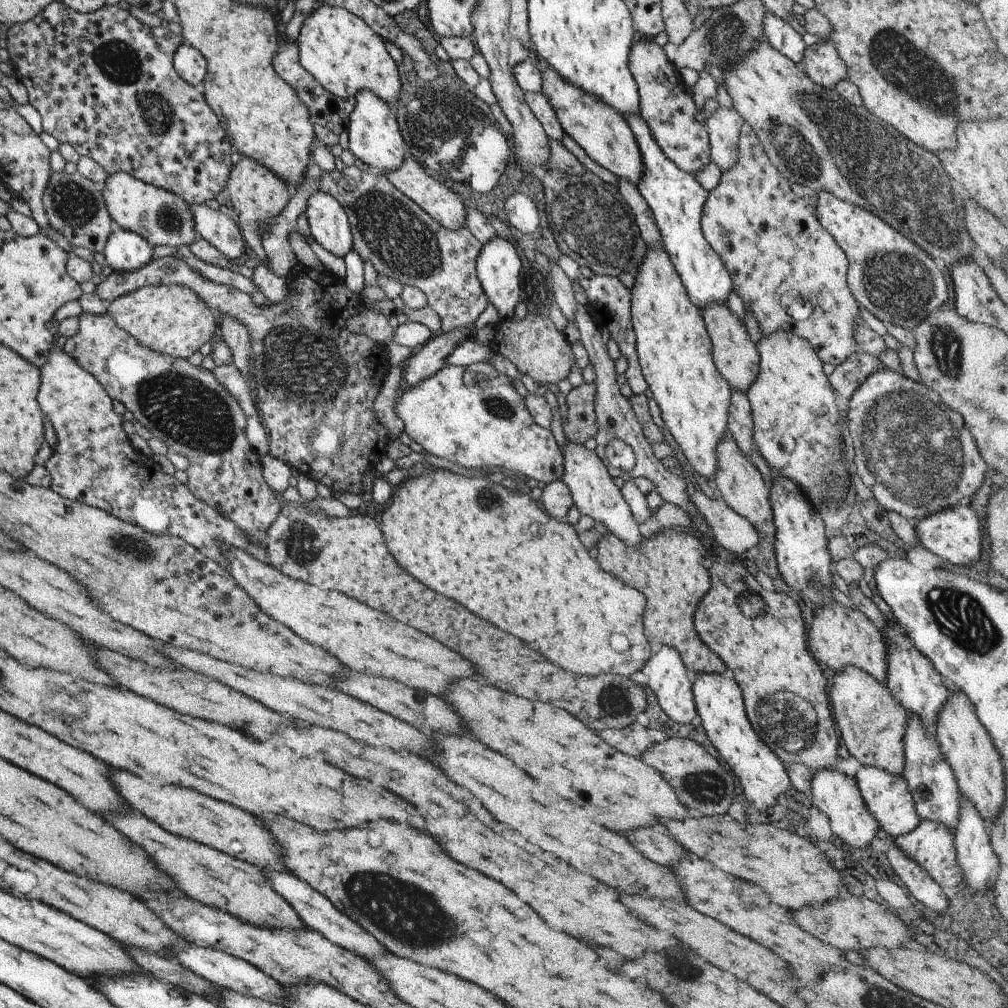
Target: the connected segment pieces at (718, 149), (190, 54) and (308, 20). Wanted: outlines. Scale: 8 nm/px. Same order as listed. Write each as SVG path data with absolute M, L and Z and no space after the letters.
M718 107L703 123L709 140L710 160L722 173L737 162L739 132L744 121L734 108Z
M182 43L173 54L172 66L183 82L187 82L189 86L200 88L206 74L206 62L195 48Z
M319 1L316 9L301 22L295 44L299 65L337 98L347 100L361 94L361 90L369 90L389 106L397 102L401 84L396 64L385 50L382 39L361 18L347 10Z

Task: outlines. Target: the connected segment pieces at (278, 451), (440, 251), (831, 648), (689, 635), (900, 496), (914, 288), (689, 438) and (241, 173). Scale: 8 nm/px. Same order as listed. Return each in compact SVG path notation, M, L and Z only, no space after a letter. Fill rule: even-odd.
M176 257L155 258L151 262L147 262L145 266L137 268L137 270L131 270L131 272L123 273L112 271L105 280L101 279L101 282L95 285L94 294L97 298L101 298L101 300L108 304L115 298L141 289L142 287L177 284L177 286L182 285L185 286L185 288L189 288L189 290L191 290L191 292L193 292L208 309L215 308L221 314L221 317L229 316L229 318L235 318L237 322L241 322L241 326L245 326L251 346L251 362L250 370L247 372L247 378L251 383L254 383L254 388L250 390L250 397L253 402L258 403L262 426L265 431L269 433L269 456L281 460L290 468L295 469L299 474L302 473L303 475L306 475L308 478L326 486L333 492L349 492L349 494L353 494L353 496L359 496L363 489L362 477L364 473L371 470L371 468L374 468L375 464L386 456L386 447L389 441L387 438L387 430L377 422L372 410L373 402L379 393L383 378L386 376L387 372L385 366L381 364L381 361L385 357L383 349L378 343L369 340L369 338L365 336L355 336L354 334L347 332L343 325L348 317L351 317L360 311L361 308L364 308L361 300L362 298L360 297L361 294L355 294L355 292L348 290L341 278L335 277L325 269L315 270L315 268L303 267L301 265L296 265L294 269L293 275L286 278L287 286L289 286L289 294L287 294L285 302L279 304L266 302L262 306L255 306L247 294L229 286L213 284L213 282L210 282L207 278L203 278L201 274L197 274L195 270L191 270L183 260L179 260L179 258Z
M347 166L341 172L322 172L315 184L317 190L329 194L347 216L352 235L352 250L362 262L367 260L377 274L391 278L403 286L413 286L426 297L426 306L438 317L443 333L455 328L473 333L474 321L488 304L476 276L476 260L481 244L473 238L465 226L459 230L445 230L437 225L419 206L396 190L384 175L369 174L367 170L358 170L355 166Z
M829 602L813 611L813 620L807 630L807 648L816 662L825 664L827 668L839 674L845 666L855 666L879 684L886 684L887 678L887 646L882 640L879 630L859 610L845 608L839 602Z
M663 529L656 534L642 539L637 548L625 546L621 540L617 540L613 534L605 534L597 542L597 566L621 580L625 586L633 586L637 592L645 596L645 610L643 610L643 634L647 642L655 642L661 646L673 648L684 665L685 670L694 674L721 674L725 670L723 662L698 638L694 630L692 617L696 606L709 589L710 578L708 570L701 566L700 562L707 555L705 543L691 534L677 532L677 530Z
M886 367L869 374L849 399L845 422L855 455L857 478L887 512L891 510L915 522L945 508L953 508L964 502L967 504L971 492L981 486L987 468L963 420L957 412L943 404L935 392L902 374Z
M824 191L817 193L815 216L847 258L849 292L859 306L881 323L911 331L947 301L947 287L933 260L877 216Z
M659 246L646 248L645 256L637 268L631 288L631 319L635 334L635 350L641 376L647 384L651 397L661 410L661 420L691 468L702 478L711 482L717 470L715 448L727 431L727 410L731 390L717 372L712 360L712 345L707 335L700 312L689 302L685 288L673 269L665 250Z
M241 157L235 166L231 166L223 192L229 196L228 200L237 214L237 226L241 236L245 239L247 246L257 255L257 261L264 261L260 235L257 232L259 222L265 222L268 218L277 217L281 213L289 201L290 190L285 186L285 182L275 178L267 168L263 168L261 164L247 157Z

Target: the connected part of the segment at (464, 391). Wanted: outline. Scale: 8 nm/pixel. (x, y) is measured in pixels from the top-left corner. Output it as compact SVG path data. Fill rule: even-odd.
M488 363L481 364L469 364L469 366L459 366L459 365L445 365L438 372L435 372L433 376L417 382L414 386L408 389L402 389L399 398L395 400L395 408L393 408L395 416L401 420L404 428L404 432L413 443L419 444L421 446L421 451L423 453L428 453L430 455L445 458L449 462L455 462L455 464L461 465L465 468L504 468L505 470L512 471L516 475L523 475L526 478L533 478L538 482L542 482L547 485L552 481L559 481L563 474L563 456L561 456L561 450L555 443L555 440L550 432L550 430L545 430L545 428L539 427L531 418L531 414L527 411L525 407L524 398L521 398L519 394L515 391L510 381L495 371L495 368Z

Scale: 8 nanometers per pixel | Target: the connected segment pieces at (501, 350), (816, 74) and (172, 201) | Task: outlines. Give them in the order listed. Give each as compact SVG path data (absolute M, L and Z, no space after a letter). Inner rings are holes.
M527 312L523 320L514 320L513 317L500 319L492 327L495 331L491 344L493 350L513 364L521 375L529 376L543 387L567 378L571 366L575 366L571 344L566 342L564 334L558 332L553 322L545 316Z
M830 41L807 46L798 66L813 84L827 90L833 90L839 80L846 79L846 65Z
M125 172L109 175L101 187L105 209L114 227L131 231L143 238L149 246L181 247L189 245L195 238L194 222L189 207L175 194L169 194L141 180L135 180Z

